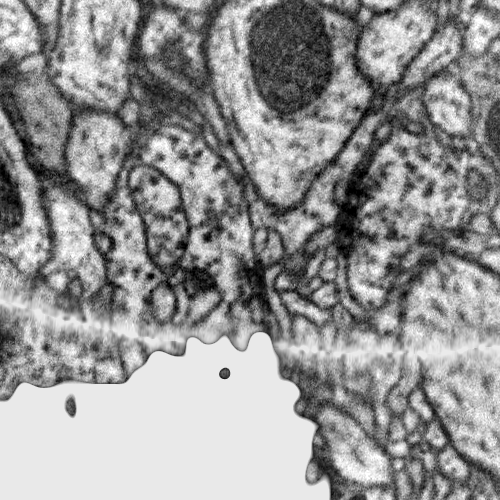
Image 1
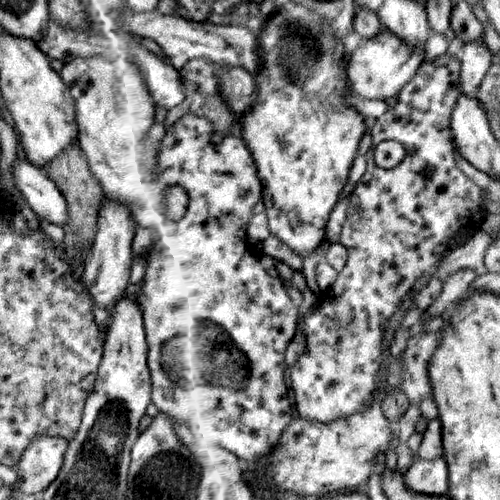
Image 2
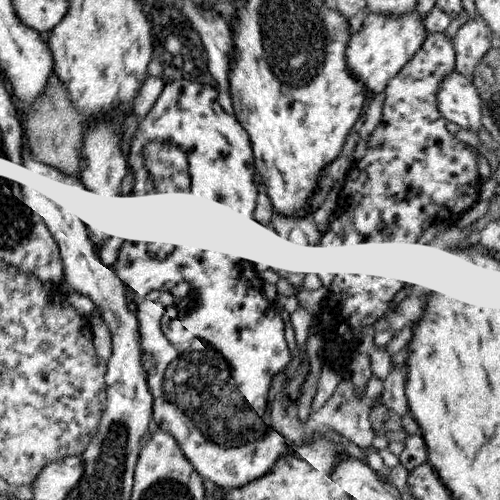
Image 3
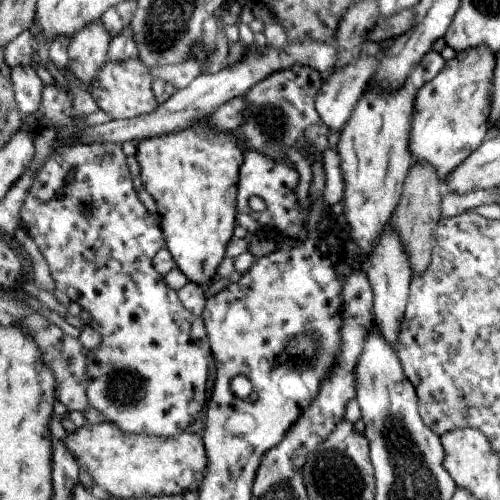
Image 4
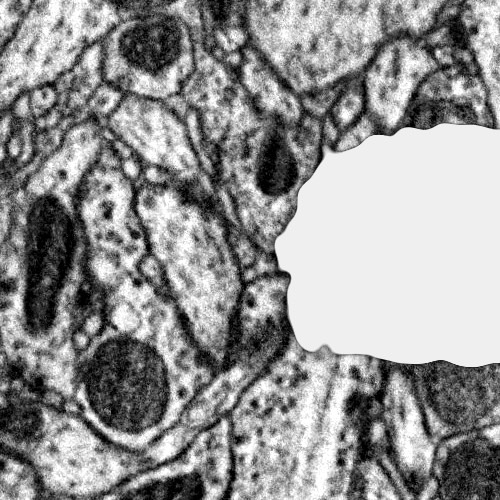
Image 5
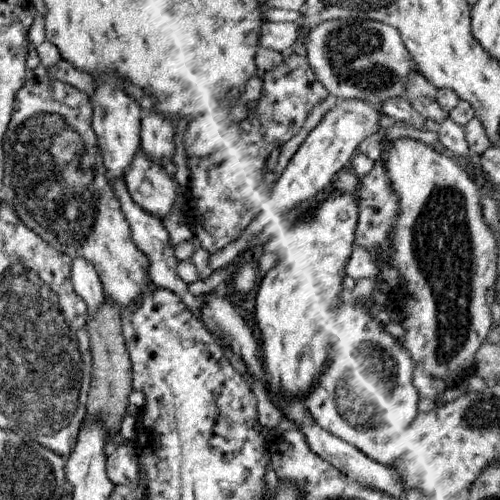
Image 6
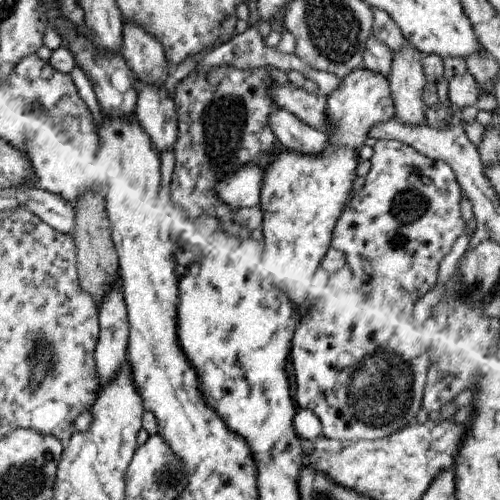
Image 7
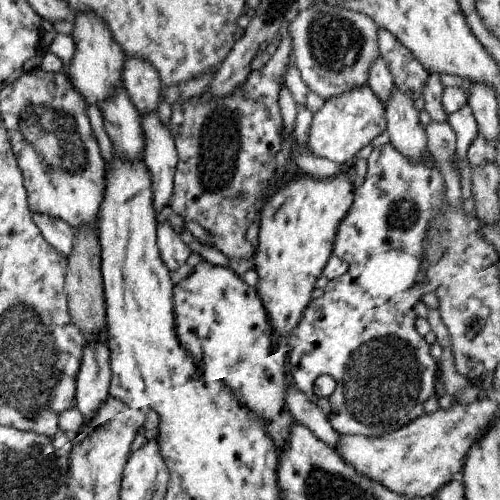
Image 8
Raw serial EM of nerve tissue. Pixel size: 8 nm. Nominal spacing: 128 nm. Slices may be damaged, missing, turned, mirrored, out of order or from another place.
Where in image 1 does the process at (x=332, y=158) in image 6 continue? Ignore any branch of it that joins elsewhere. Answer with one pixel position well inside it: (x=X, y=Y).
(x=386, y=45)

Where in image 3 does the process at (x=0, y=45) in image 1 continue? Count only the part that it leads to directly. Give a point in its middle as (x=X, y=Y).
(x=41, y=6)

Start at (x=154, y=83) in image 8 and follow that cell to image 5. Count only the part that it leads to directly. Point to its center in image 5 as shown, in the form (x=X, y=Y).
(x=346, y=111)

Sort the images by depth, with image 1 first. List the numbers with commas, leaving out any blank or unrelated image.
1, 3, 2, 4, 7, 8, 5, 6

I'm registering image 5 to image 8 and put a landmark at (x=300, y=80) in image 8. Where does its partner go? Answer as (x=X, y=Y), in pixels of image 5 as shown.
(x=190, y=76)

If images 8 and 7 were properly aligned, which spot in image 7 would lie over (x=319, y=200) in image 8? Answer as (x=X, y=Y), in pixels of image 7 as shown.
(x=323, y=193)

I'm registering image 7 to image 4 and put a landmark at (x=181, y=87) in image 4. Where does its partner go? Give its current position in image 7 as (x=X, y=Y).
(x=313, y=84)

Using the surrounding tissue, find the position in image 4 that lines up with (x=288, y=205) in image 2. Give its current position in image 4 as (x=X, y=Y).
(x=210, y=213)

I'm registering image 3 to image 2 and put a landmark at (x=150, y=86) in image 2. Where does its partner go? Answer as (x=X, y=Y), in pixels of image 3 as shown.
(x=150, y=53)

